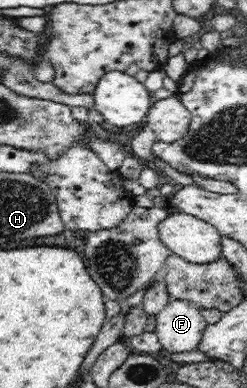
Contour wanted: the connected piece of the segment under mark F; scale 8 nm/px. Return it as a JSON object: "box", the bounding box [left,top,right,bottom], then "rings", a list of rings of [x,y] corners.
{"box":[155,299,208,353],"rings":[[[172,299],[155,318],[160,345],[172,353],[194,351],[208,325],[199,307],[188,300]]]}

